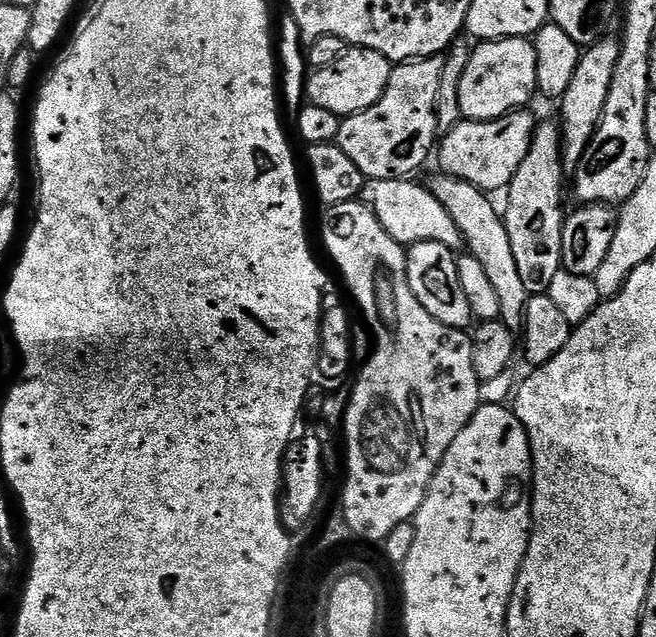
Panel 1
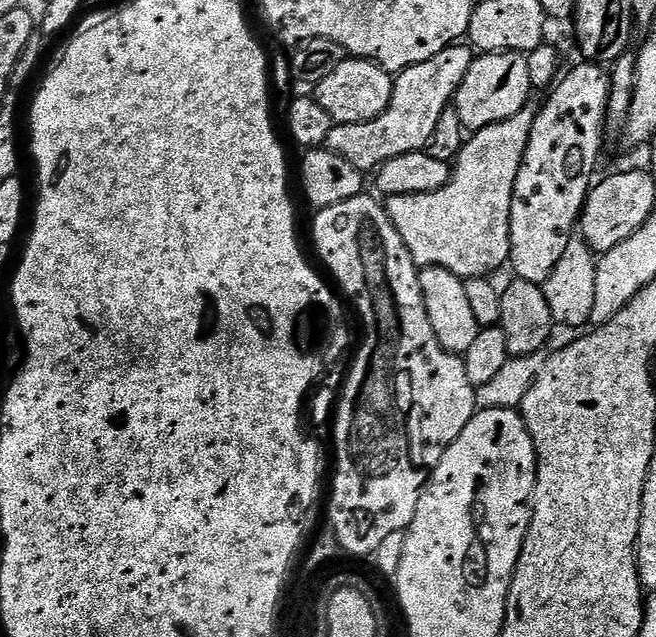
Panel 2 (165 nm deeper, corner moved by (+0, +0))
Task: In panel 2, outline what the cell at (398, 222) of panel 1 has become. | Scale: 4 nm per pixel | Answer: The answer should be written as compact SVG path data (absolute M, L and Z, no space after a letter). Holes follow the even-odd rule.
M529 102L521 112L508 120L479 129L473 135L476 137L473 140L471 137L456 157L452 177L446 182L446 186L433 192L387 197L386 207L390 222L394 222L394 230L398 230L402 242L406 242L406 250L410 250L417 269L445 268L464 280L474 280L491 277L491 272L496 272L503 264L505 267L509 263L510 206L514 182L526 154L537 111L537 105Z

